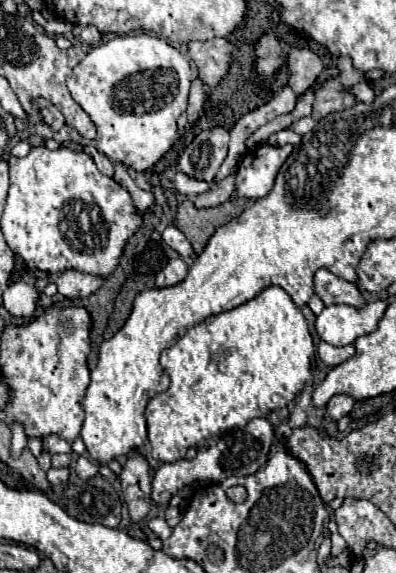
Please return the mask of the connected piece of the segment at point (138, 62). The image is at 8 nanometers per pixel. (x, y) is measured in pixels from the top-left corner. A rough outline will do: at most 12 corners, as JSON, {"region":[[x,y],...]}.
{"region":[[141,33],[93,47],[67,87],[95,147],[143,173],[177,141],[191,67]]}

